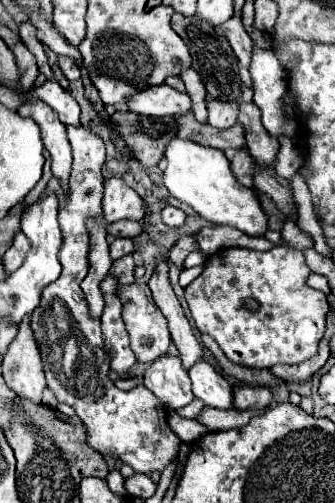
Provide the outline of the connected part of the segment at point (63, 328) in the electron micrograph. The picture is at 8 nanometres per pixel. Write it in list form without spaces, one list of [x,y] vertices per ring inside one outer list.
[[[82,126],[68,128],[68,140],[70,140],[70,146],[72,146],[72,156],[74,156],[72,174],[70,174],[70,194],[64,196],[60,182],[56,178],[52,178],[48,182],[48,192],[58,194],[58,198],[60,198],[58,220],[60,220],[60,228],[62,228],[62,248],[58,252],[58,258],[60,258],[60,264],[62,264],[62,272],[60,272],[58,280],[54,280],[50,286],[44,288],[40,304],[30,316],[30,326],[32,326],[32,332],[34,332],[36,344],[40,348],[48,388],[54,392],[58,402],[64,402],[70,408],[74,408],[76,416],[86,426],[88,444],[96,452],[100,452],[102,456],[110,456],[114,460],[120,460],[122,464],[130,464],[134,468],[134,472],[142,472],[142,474],[150,474],[152,470],[162,472],[164,466],[178,452],[180,438],[170,430],[170,426],[166,422],[164,404],[148,388],[144,388],[144,384],[124,392],[124,390],[118,390],[116,384],[110,380],[110,376],[108,376],[110,354],[106,352],[106,344],[102,344],[100,320],[94,320],[94,316],[90,316],[90,312],[86,308],[86,296],[82,296],[82,288],[80,288],[80,282],[84,280],[84,276],[88,272],[88,246],[90,244],[88,244],[86,220],[92,218],[92,216],[94,218],[102,216],[102,210],[100,210],[102,184],[104,184],[102,164],[106,160],[104,142],[98,134],[94,134],[92,130],[86,130]]]

